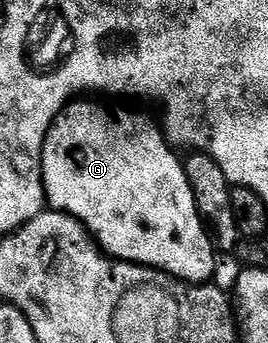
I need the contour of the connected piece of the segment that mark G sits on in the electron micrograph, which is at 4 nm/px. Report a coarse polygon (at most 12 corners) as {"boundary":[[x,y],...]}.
{"boundary":[[75,98],[40,188],[114,260],[187,284],[216,249],[142,112]]}

